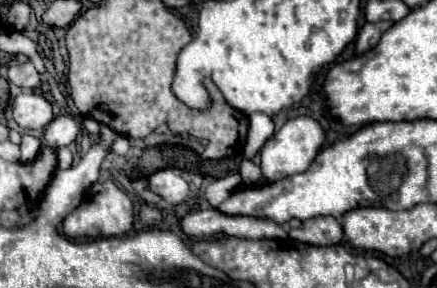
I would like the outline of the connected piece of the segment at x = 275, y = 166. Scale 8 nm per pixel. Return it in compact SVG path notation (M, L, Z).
M308 116L288 120L260 150L262 178L268 182L274 182L274 180L284 180L292 174L304 172L310 166L310 162L314 160L314 156L318 154L322 142L324 142L324 130L316 120L312 120Z

